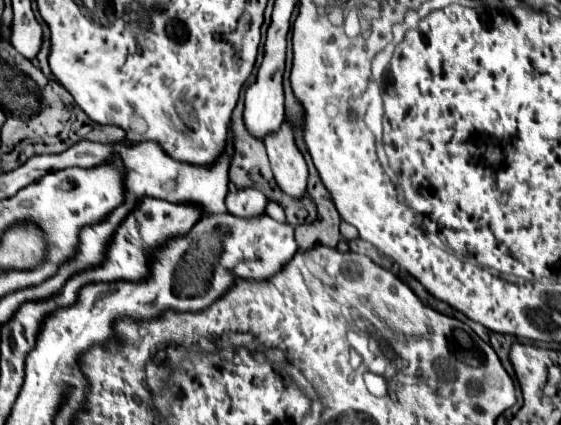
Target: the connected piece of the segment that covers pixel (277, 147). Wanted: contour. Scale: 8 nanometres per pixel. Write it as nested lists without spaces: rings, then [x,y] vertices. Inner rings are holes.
[[[285,120],[277,132],[265,136],[265,146],[279,188],[293,198],[301,198],[307,188],[307,164],[295,146],[293,126],[289,120]]]

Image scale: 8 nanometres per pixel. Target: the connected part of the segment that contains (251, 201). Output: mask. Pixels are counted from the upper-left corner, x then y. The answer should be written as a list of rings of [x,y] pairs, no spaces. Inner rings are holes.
[[[241,188],[233,194],[227,194],[227,210],[239,218],[263,214],[267,198],[257,188]]]

